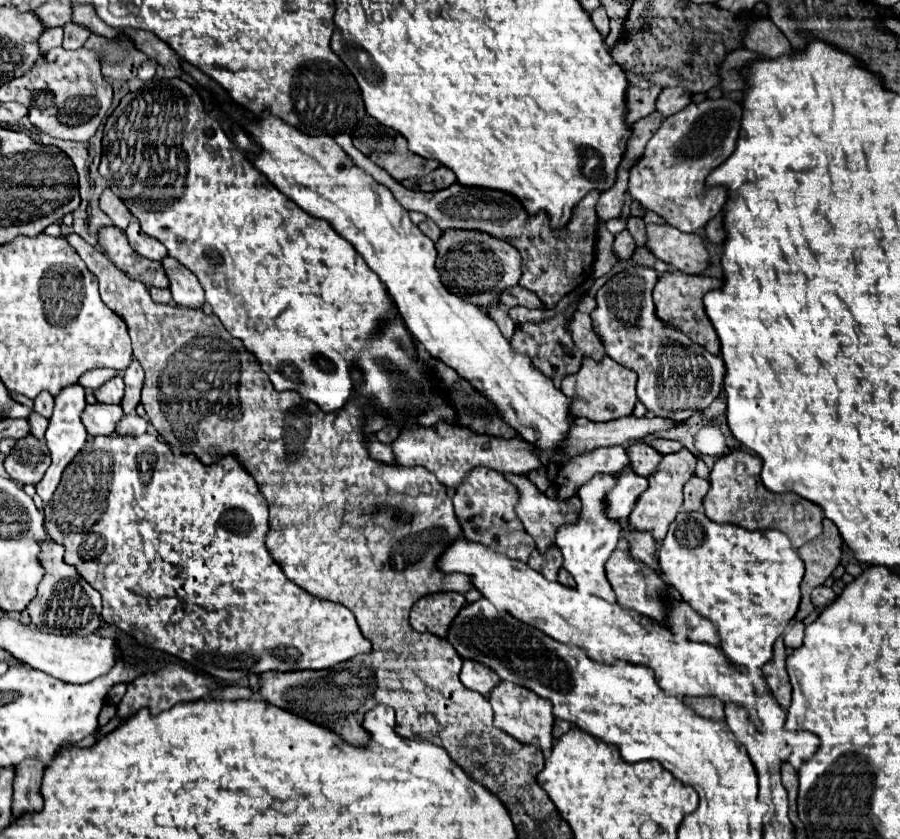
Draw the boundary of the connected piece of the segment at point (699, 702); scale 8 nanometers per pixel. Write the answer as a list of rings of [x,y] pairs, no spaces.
[[[687,696],[685,698],[687,704],[693,706],[693,710],[699,714],[699,716],[705,716],[705,718],[711,718],[711,720],[725,720],[723,716],[723,702],[717,700],[715,696]]]

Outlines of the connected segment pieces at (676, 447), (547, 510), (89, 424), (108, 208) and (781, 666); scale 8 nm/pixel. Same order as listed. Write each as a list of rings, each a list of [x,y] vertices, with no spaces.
[[[653,440],[651,446],[661,452],[661,454],[671,454],[671,452],[679,452],[683,448],[681,442],[673,442],[673,440]]]
[[[505,474],[505,478],[507,478],[511,484],[515,484],[517,490],[519,490],[517,516],[519,516],[519,520],[523,522],[525,532],[533,536],[533,540],[535,540],[535,544],[537,544],[537,550],[539,550],[541,554],[545,554],[547,548],[555,544],[557,528],[561,528],[561,526],[565,526],[565,524],[577,522],[577,520],[575,520],[575,512],[579,514],[579,510],[581,510],[579,498],[573,496],[573,498],[569,498],[567,502],[565,502],[565,500],[557,500],[557,498],[549,498],[549,496],[541,494],[541,492],[527,480],[527,476],[511,476],[511,474]]]
[[[93,404],[87,406],[81,414],[81,422],[87,430],[89,436],[97,436],[97,434],[113,434],[115,432],[115,424],[123,418],[123,412],[119,406],[107,406],[107,404]]]
[[[107,188],[101,196],[101,208],[103,212],[113,220],[113,224],[121,230],[125,230],[129,226],[129,222],[133,220],[133,214],[129,212],[129,208],[111,192],[111,188]]]
[[[777,638],[773,644],[773,664],[769,660],[769,664],[763,666],[767,688],[783,710],[787,710],[791,704],[791,684],[785,670],[785,658],[787,658],[787,652],[785,652],[783,638]]]

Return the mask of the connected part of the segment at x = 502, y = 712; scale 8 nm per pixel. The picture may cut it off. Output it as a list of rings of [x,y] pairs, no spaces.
[[[501,680],[497,688],[493,688],[493,692],[489,694],[489,702],[495,712],[495,718],[493,718],[495,728],[501,728],[503,732],[507,732],[509,736],[517,738],[523,744],[537,744],[543,752],[551,750],[553,746],[551,728],[553,728],[555,716],[551,712],[549,700],[543,700],[541,696],[537,696],[535,692],[529,692],[527,688]]]

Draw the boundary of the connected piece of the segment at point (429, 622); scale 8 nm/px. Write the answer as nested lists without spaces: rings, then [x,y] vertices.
[[[457,592],[429,594],[421,598],[411,610],[411,626],[417,632],[429,632],[445,638],[449,624],[465,606],[465,596]]]

